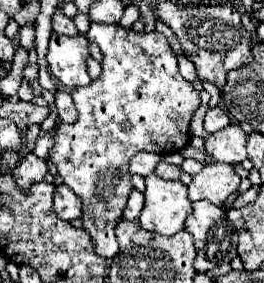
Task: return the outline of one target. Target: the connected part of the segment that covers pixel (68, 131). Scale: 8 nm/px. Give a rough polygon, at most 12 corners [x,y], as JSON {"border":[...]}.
{"border":[[89,20],[101,74],[49,160],[95,254],[137,152],[183,150],[201,98],[163,34]]}

